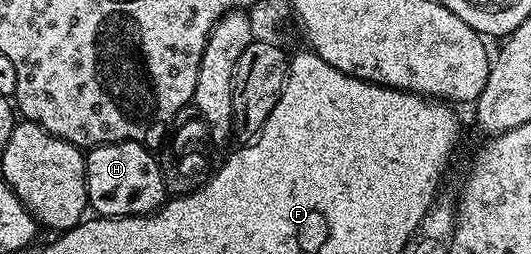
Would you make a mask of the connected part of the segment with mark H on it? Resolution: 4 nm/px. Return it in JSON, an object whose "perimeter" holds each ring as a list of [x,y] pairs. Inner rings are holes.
{"perimeter":[[[130,139],[124,143],[103,143],[86,152],[87,202],[96,216],[150,215],[163,206],[163,167],[147,151],[150,150],[144,144]]]}

